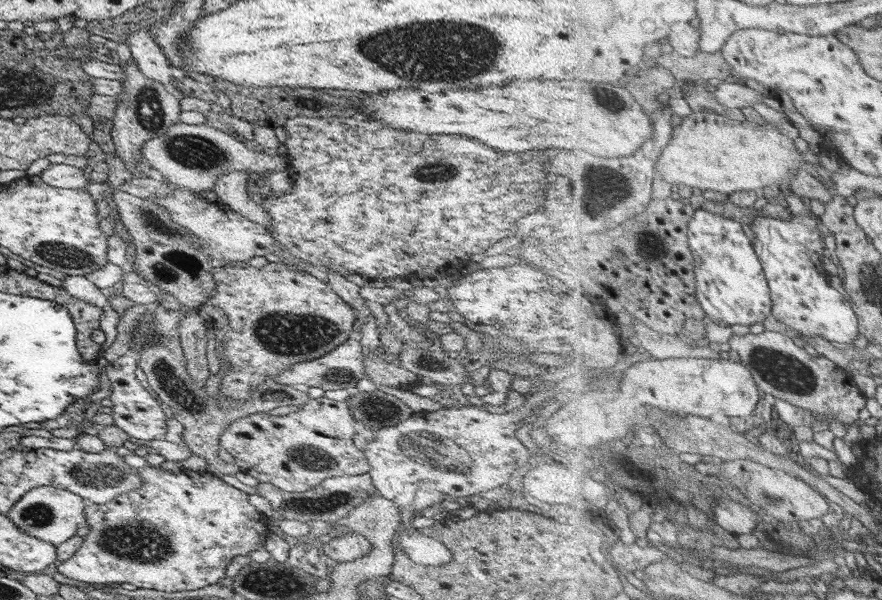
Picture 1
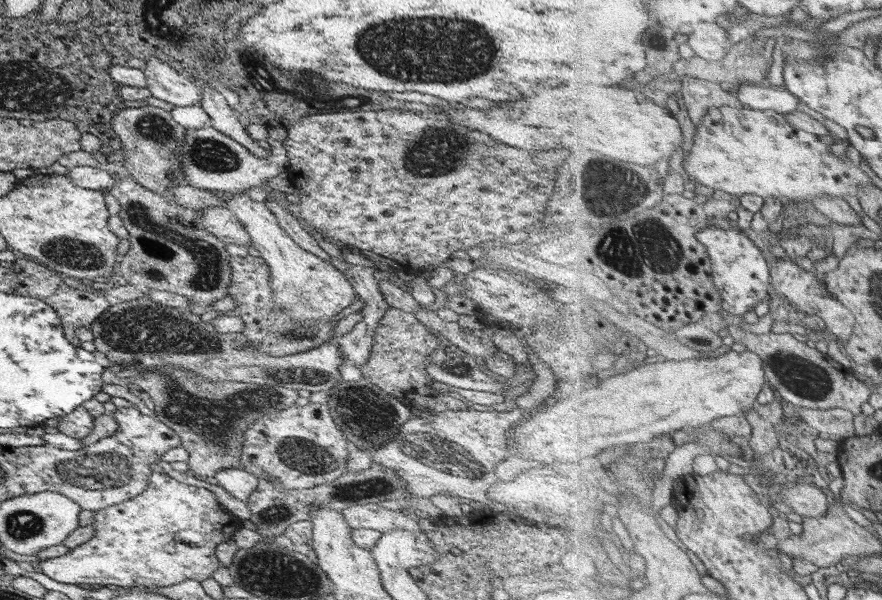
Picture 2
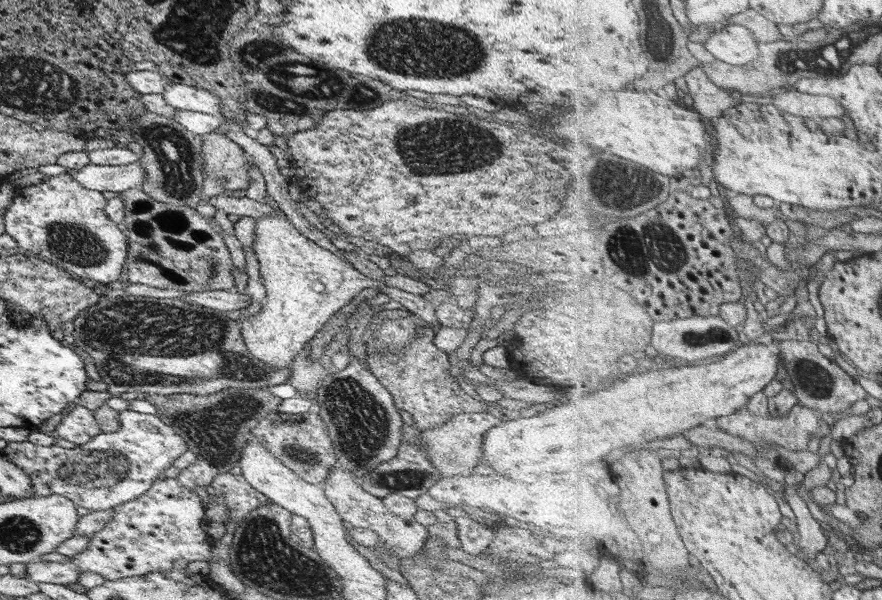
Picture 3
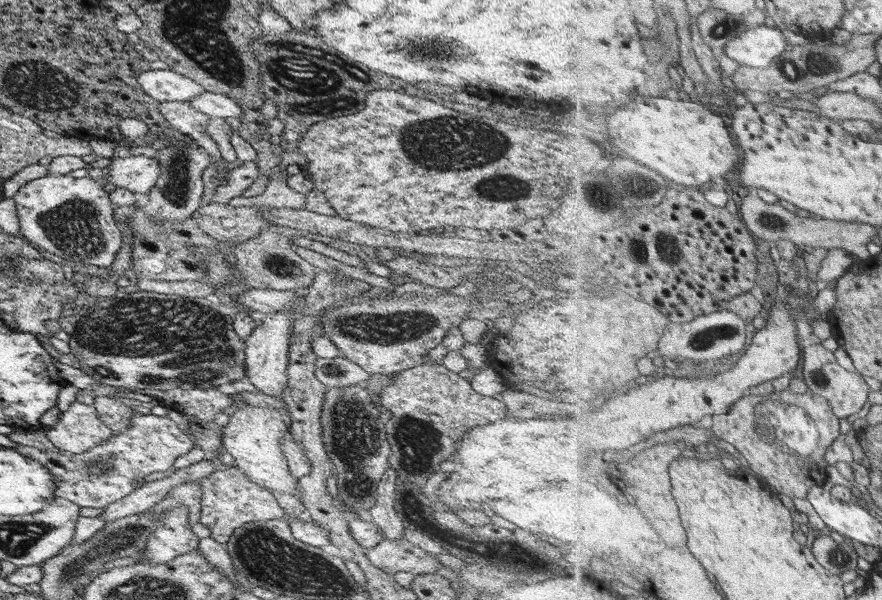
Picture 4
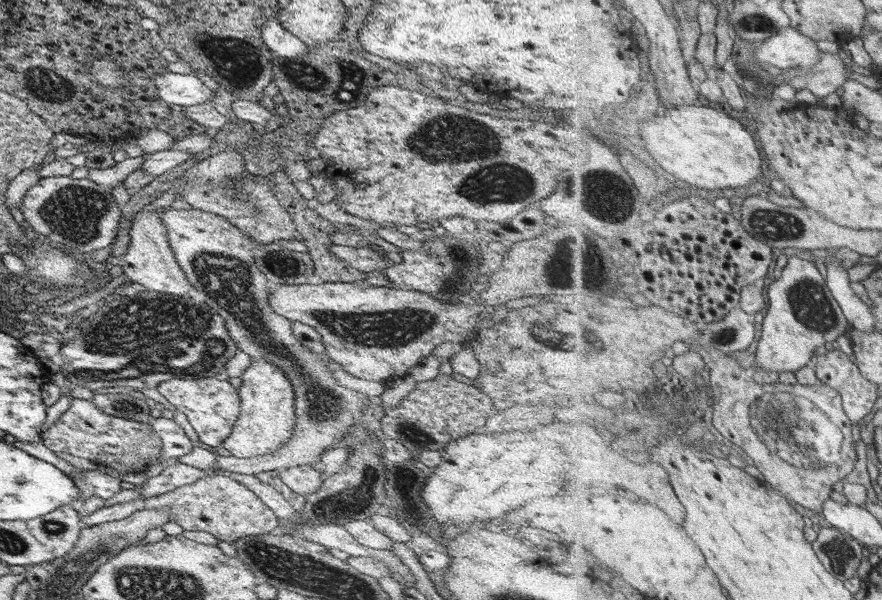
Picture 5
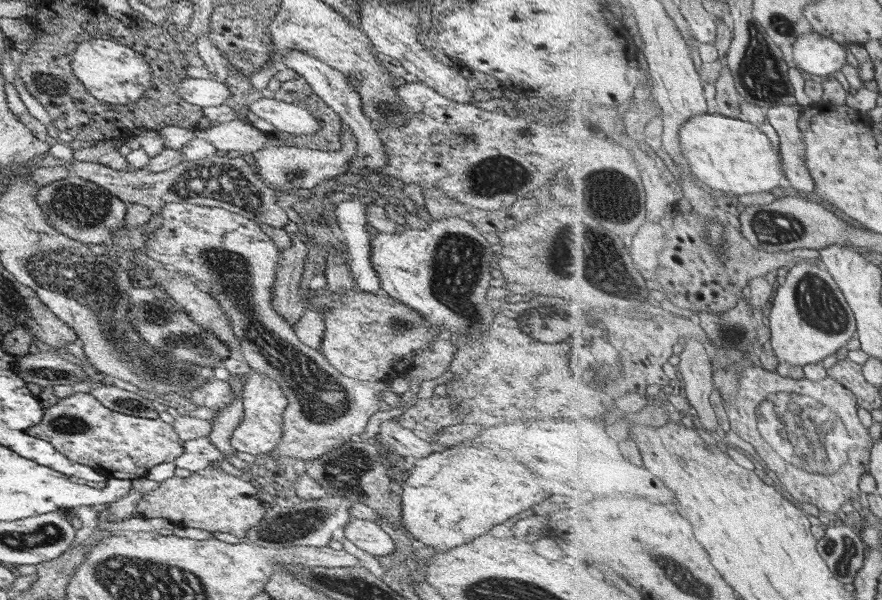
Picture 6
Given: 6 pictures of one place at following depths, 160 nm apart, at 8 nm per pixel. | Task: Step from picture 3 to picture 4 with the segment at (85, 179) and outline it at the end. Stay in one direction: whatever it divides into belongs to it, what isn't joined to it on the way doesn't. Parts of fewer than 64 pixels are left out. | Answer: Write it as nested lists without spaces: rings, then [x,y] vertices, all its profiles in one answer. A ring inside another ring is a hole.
[[[130,155],[124,158],[110,157],[108,182],[117,188],[126,188],[133,194],[144,193],[154,186],[159,174],[159,163],[155,157]]]

